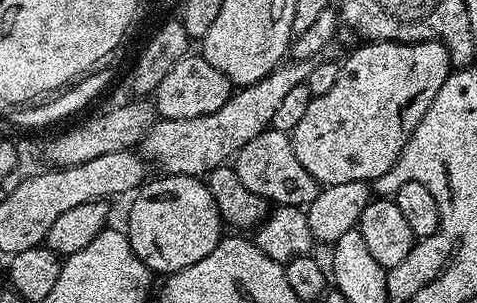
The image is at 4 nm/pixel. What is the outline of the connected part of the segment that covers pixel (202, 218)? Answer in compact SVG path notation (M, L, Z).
M159 175L156 181L150 181L148 180L134 194L135 202L127 213L125 232L129 243L135 254L147 264L152 274L170 275L185 267L193 267L193 263L205 259L205 255L209 255L209 251L213 251L213 247L217 247L217 243L221 240L221 232L219 233L221 222L217 203L213 203L213 195L209 195L206 184L197 177Z

